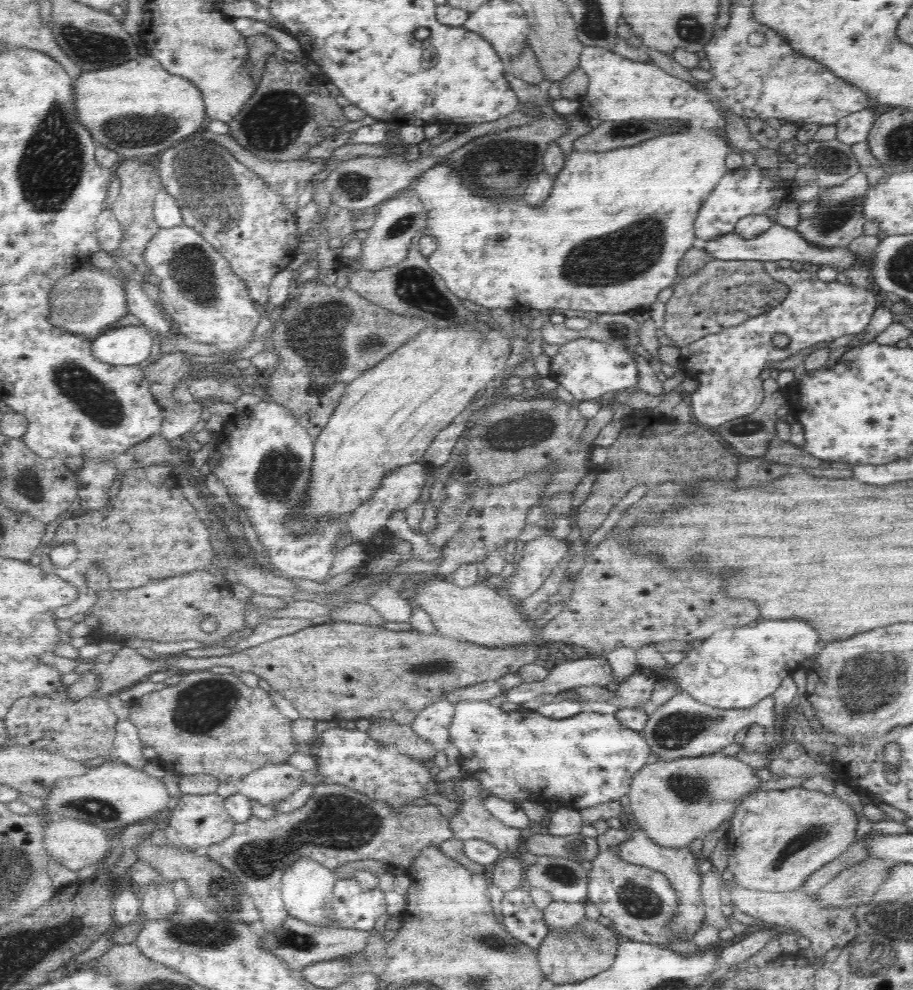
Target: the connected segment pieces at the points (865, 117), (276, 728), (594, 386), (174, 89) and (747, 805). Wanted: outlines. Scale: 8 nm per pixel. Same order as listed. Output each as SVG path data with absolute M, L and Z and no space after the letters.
M866 108L841 118L835 125L838 128L836 141L850 146L865 142L879 111Z
M190 671L183 672L183 677L181 682L178 682L176 686L166 686L163 690L156 690L156 692L148 692L146 695L137 698L130 703L129 706L129 720L137 725L139 730L139 737L142 739L142 743L146 748L154 750L158 753L156 760L160 765L168 772L177 773L178 775L197 775L197 774L210 774L215 776L220 783L239 783L241 778L250 774L253 770L264 766L265 764L274 763L287 763L292 754L297 753L299 748L297 744L294 743L294 735L292 732L293 721L284 717L278 711L276 704L270 698L270 694L262 690L260 687L250 688L240 679L236 674L212 674L210 671Z
M589 338L567 340L559 347L558 354L550 358L548 377L570 391L576 403L597 400L608 393L616 394L638 384L638 365L626 349Z
M140 53L138 58L106 68L80 74L74 88L74 99L76 99L76 115L80 118L80 124L86 128L97 146L105 146L116 152L121 158L146 159L151 155L161 154L168 148L176 147L186 142L195 134L199 134L206 128L208 116L205 111L202 91L186 77L170 74L154 57Z
M802 786L785 790L757 790L742 800L731 818L727 868L742 888L770 893L799 890L811 874L848 850L856 840L856 828L856 812L834 793L827 795Z

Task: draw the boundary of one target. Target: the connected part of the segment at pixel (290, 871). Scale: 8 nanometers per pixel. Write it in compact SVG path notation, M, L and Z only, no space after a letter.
M309 858L296 860L282 873L282 900L286 912L290 917L309 922L314 926L340 927L332 923L334 915L332 915L331 903L334 899L334 886L338 880L329 868L316 863L315 860Z

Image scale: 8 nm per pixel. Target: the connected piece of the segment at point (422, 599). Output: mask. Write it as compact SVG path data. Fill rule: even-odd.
M432 575L432 578L420 587L410 602L420 607L432 617L436 631L444 637L478 644L490 648L518 647L535 642L539 631L531 630L522 611L508 598L500 596L495 589L484 585L484 580L462 588L449 578Z

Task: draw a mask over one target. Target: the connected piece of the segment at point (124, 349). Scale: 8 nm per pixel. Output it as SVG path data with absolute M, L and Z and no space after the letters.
M144 325L108 329L91 338L94 358L111 365L142 365L156 351L156 338Z

